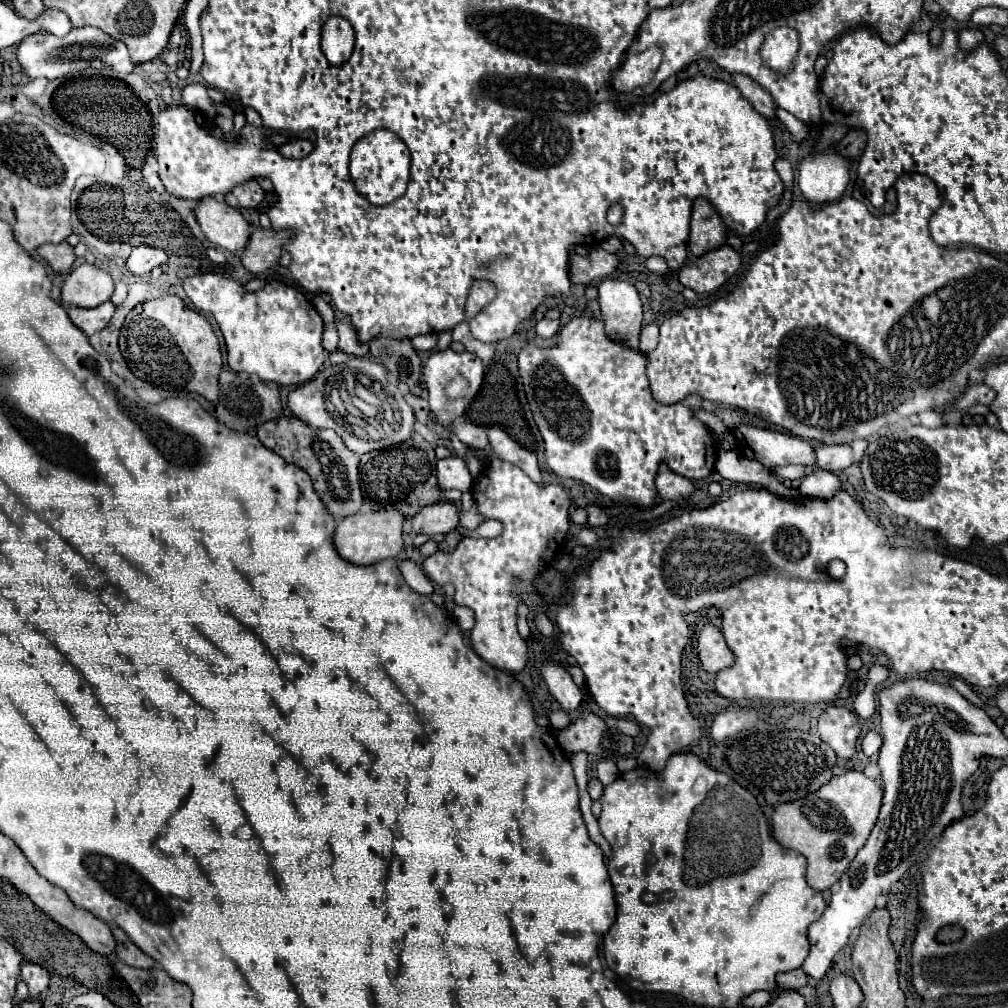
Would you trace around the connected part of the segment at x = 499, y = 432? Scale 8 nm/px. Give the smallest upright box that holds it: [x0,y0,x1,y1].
[486,426,542,482]

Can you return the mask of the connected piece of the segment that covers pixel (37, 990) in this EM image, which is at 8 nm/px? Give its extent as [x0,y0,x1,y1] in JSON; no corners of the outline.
[22,962,50,996]

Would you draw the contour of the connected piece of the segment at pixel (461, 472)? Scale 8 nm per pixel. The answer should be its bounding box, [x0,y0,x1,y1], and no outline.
[438,456,472,492]

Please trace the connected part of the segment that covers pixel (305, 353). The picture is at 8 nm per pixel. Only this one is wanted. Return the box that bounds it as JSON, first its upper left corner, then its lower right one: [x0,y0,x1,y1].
[182,273,324,386]

